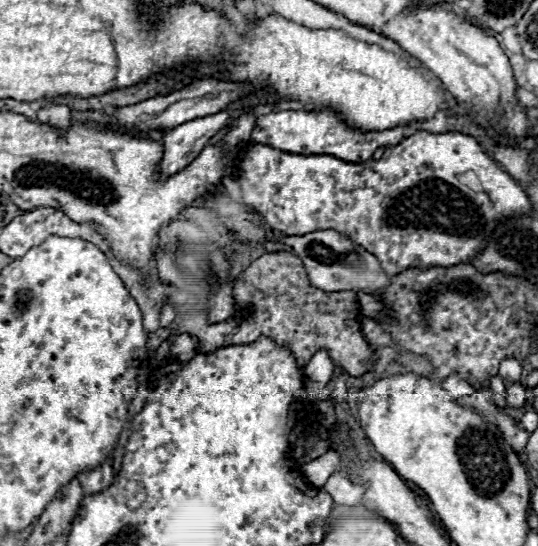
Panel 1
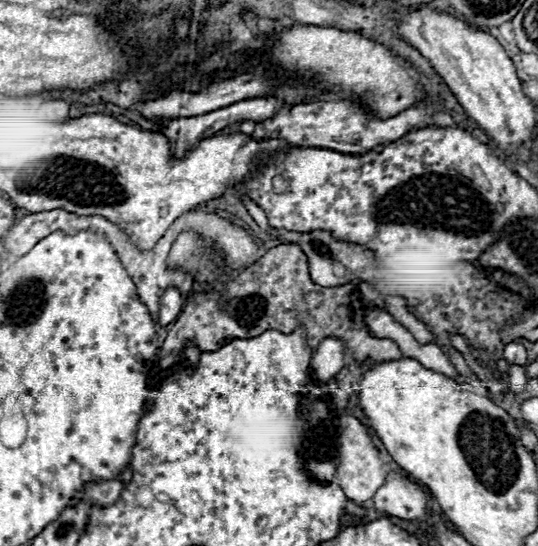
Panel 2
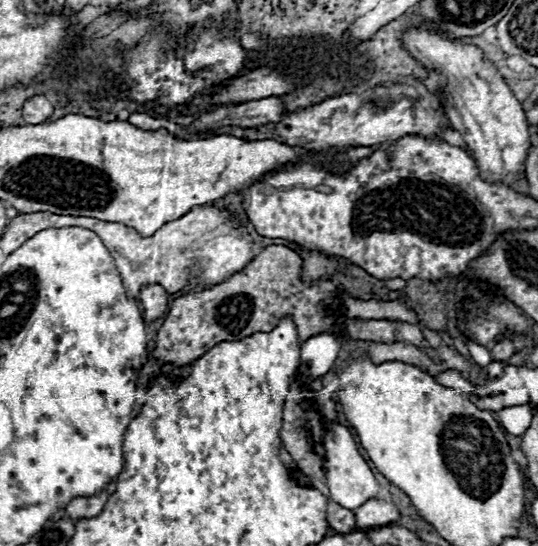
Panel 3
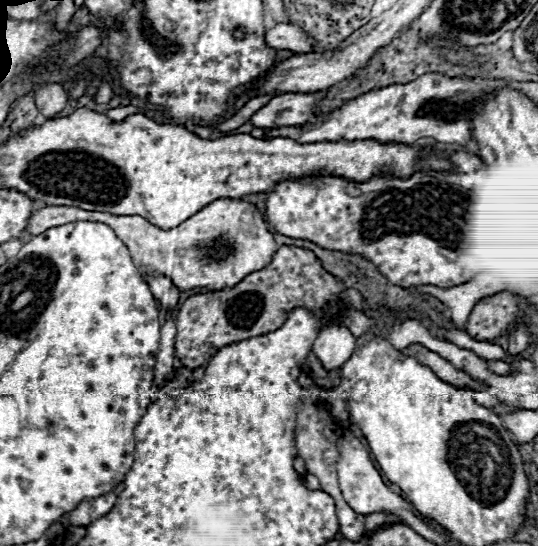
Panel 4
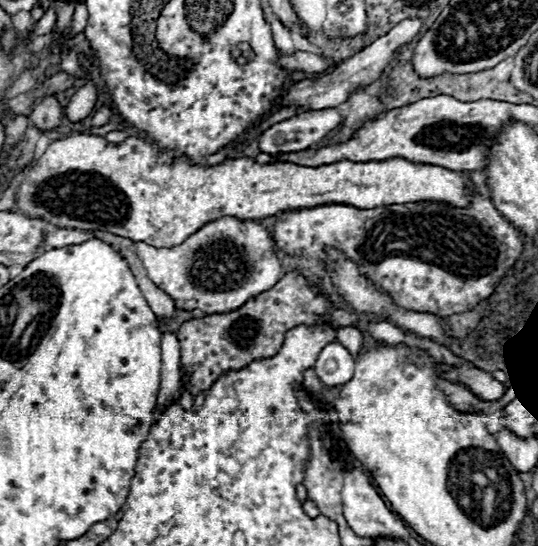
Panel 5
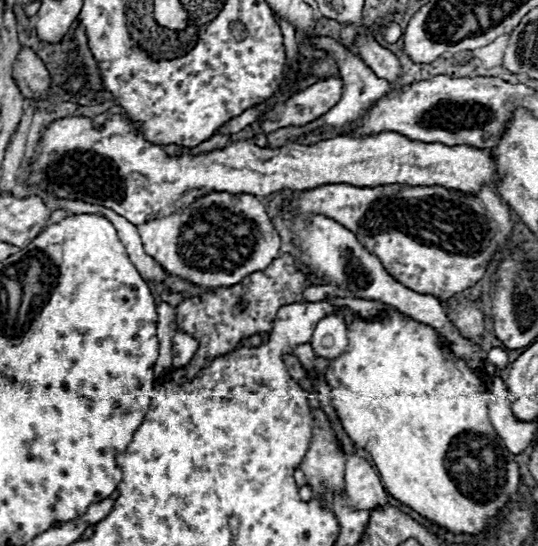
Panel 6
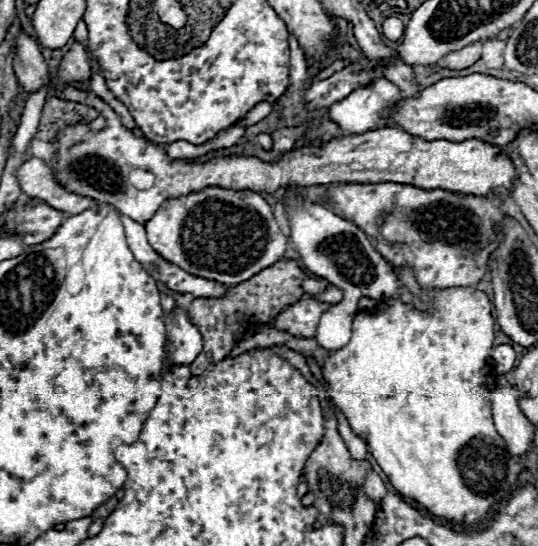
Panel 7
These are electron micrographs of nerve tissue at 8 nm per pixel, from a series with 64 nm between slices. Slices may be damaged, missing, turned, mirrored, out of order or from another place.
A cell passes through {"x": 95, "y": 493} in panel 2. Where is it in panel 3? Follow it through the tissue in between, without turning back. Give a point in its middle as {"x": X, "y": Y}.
{"x": 82, "y": 507}

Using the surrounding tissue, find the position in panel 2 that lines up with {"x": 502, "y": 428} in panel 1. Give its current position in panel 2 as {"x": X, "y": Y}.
{"x": 508, "y": 419}

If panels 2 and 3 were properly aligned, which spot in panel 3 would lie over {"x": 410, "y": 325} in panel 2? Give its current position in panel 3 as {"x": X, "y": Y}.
{"x": 395, "y": 330}

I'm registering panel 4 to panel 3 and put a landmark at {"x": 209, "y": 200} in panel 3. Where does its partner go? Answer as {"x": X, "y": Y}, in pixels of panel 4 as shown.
{"x": 223, "y": 198}

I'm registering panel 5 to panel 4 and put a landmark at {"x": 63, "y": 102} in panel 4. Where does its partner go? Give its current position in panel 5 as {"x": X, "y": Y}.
{"x": 64, "y": 124}

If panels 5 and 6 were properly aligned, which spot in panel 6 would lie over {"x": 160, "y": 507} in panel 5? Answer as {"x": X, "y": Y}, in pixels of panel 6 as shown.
{"x": 156, "y": 485}

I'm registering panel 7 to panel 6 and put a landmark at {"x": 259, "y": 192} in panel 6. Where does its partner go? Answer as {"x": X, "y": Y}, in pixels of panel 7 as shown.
{"x": 263, "y": 190}

